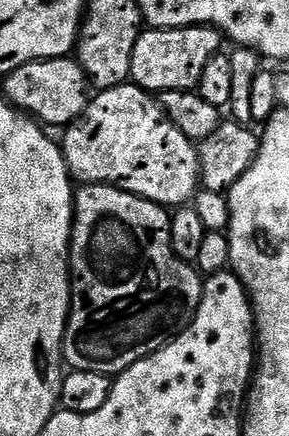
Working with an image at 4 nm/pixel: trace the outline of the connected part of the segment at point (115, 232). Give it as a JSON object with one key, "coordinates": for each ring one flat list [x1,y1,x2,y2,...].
{"coordinates":[[89,183,80,186,75,192,75,217,71,225,71,316,63,338,63,362,68,368,77,371,92,371,112,377,119,375,129,365,149,357,175,338,180,328,188,327,195,320,197,309,203,296,204,276,192,264,181,261,171,244,171,215,168,208,129,194,116,187,106,187,103,183]]}

